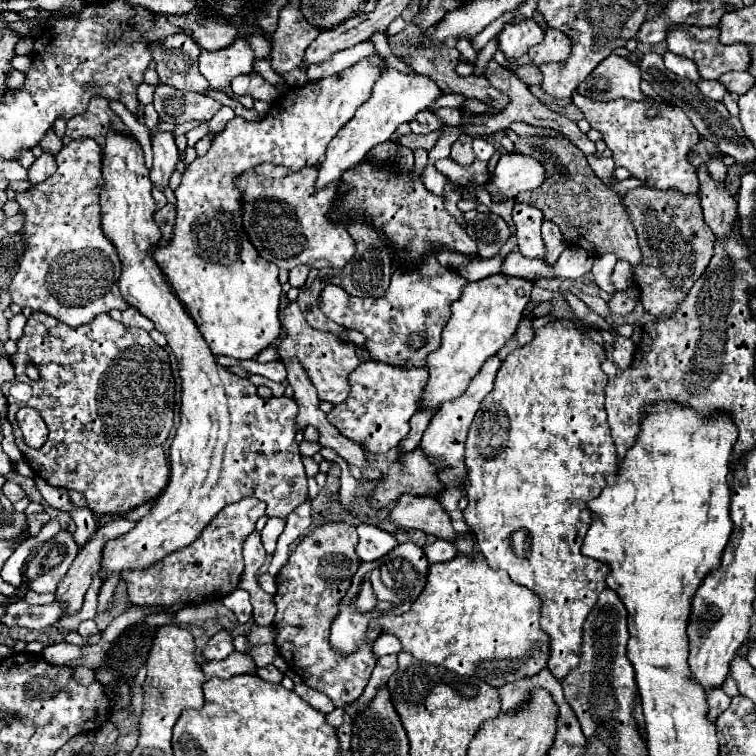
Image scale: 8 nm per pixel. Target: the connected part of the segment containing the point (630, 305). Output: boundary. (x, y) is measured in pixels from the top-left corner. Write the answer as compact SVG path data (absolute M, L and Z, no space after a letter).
M617 290L615 294L613 294L613 298L611 298L611 302L609 302L609 308L611 308L611 314L621 314L621 316L625 316L625 314L629 314L635 306L637 306L637 298L631 298L629 294L627 294L627 290Z

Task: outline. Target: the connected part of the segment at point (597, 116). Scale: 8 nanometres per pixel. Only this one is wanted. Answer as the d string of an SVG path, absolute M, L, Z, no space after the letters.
M575 92L571 96L571 102L585 114L585 120L591 124L591 128L601 132L603 142L613 152L615 166L627 168L633 176L643 178L647 186L653 186L659 190L675 188L679 192L685 192L687 196L699 192L695 166L691 166L687 160L691 146L699 142L699 132L679 108L661 102L659 114L649 120L645 112L653 104L651 98L647 98L647 104L635 104L629 100L597 102Z

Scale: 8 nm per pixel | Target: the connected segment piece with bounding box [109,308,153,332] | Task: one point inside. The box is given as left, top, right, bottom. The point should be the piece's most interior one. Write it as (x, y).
(130, 317)

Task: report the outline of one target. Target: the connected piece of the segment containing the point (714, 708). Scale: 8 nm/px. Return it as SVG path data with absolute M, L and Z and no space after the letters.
M711 688L707 692L707 704L709 704L709 720L715 722L717 716L729 708L731 696L727 696L721 688Z

